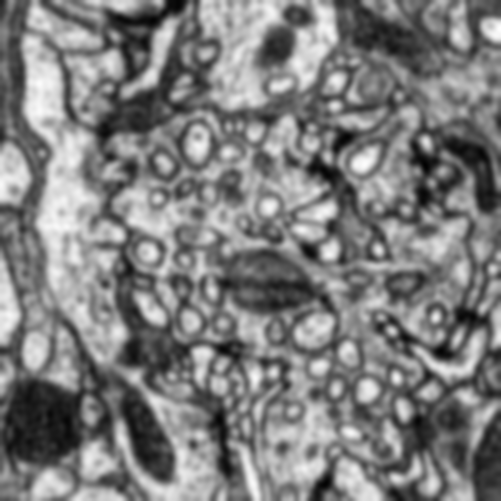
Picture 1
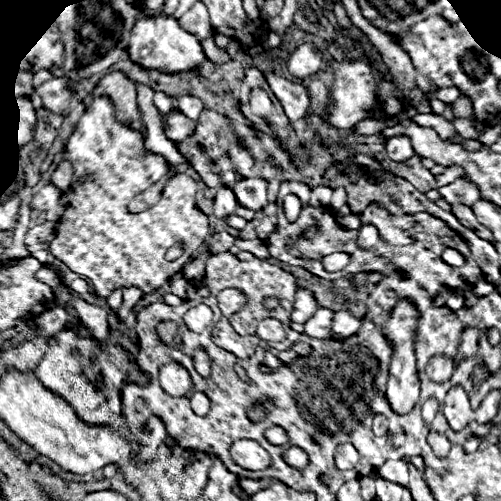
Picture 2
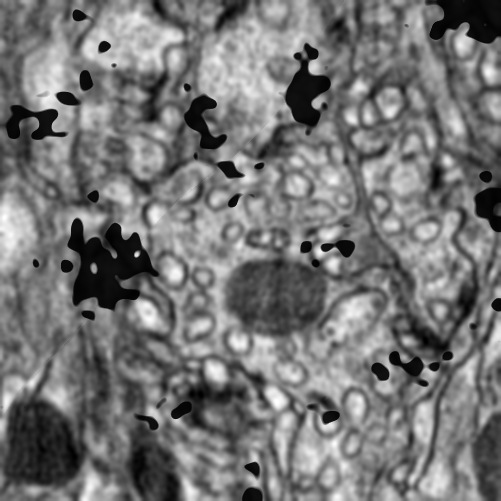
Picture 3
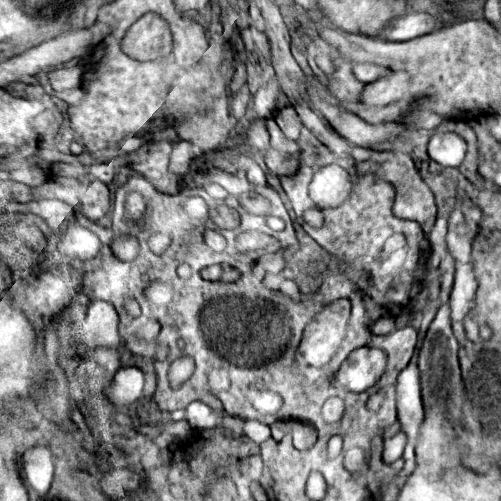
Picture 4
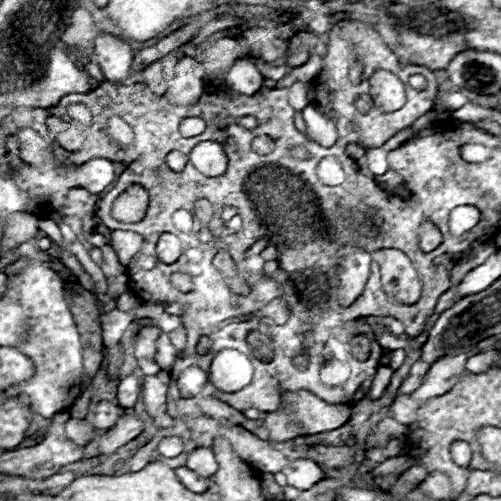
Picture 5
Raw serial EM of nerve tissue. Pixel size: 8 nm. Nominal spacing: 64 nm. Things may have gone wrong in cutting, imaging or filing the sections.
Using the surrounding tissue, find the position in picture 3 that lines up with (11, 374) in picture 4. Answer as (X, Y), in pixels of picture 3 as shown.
(7, 278)

